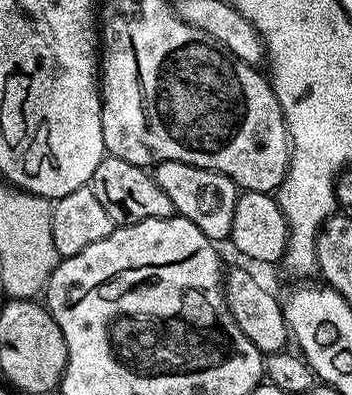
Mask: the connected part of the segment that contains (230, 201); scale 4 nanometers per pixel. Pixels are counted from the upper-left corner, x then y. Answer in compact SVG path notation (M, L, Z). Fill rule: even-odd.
M165 161L156 163L153 174L157 185L161 185L161 190L173 201L175 213L182 215L184 219L193 221L205 237L212 241L226 240L233 229L233 213L237 209L241 191L236 187L233 180L225 177L216 171L194 167L181 161Z

